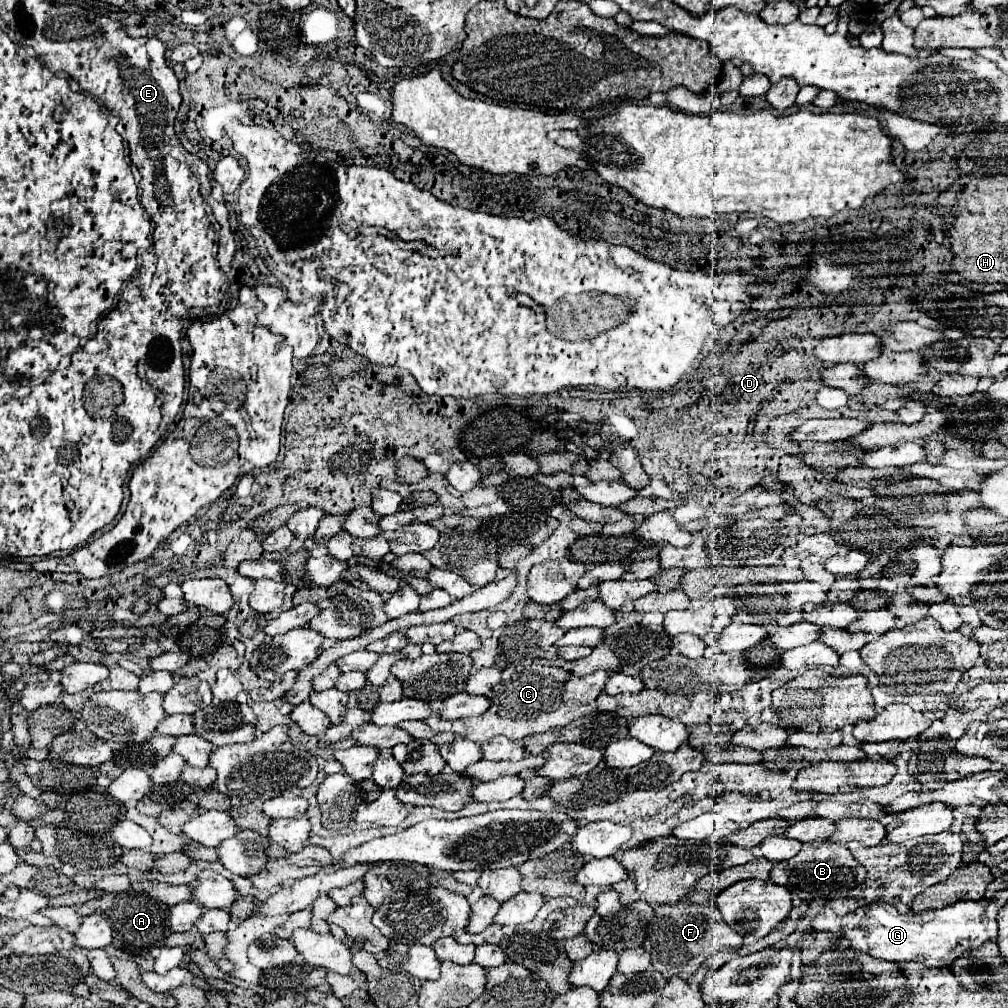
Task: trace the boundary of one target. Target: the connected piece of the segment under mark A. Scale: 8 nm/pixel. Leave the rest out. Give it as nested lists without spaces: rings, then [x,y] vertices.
[[[128,889],[124,893],[106,893],[98,901],[90,901],[88,907],[104,915],[114,925],[114,941],[106,947],[106,953],[116,959],[132,959],[136,961],[142,971],[152,971],[154,957],[152,949],[164,943],[164,939],[172,933],[168,925],[168,905],[154,901],[148,893],[138,893],[134,889]]]

